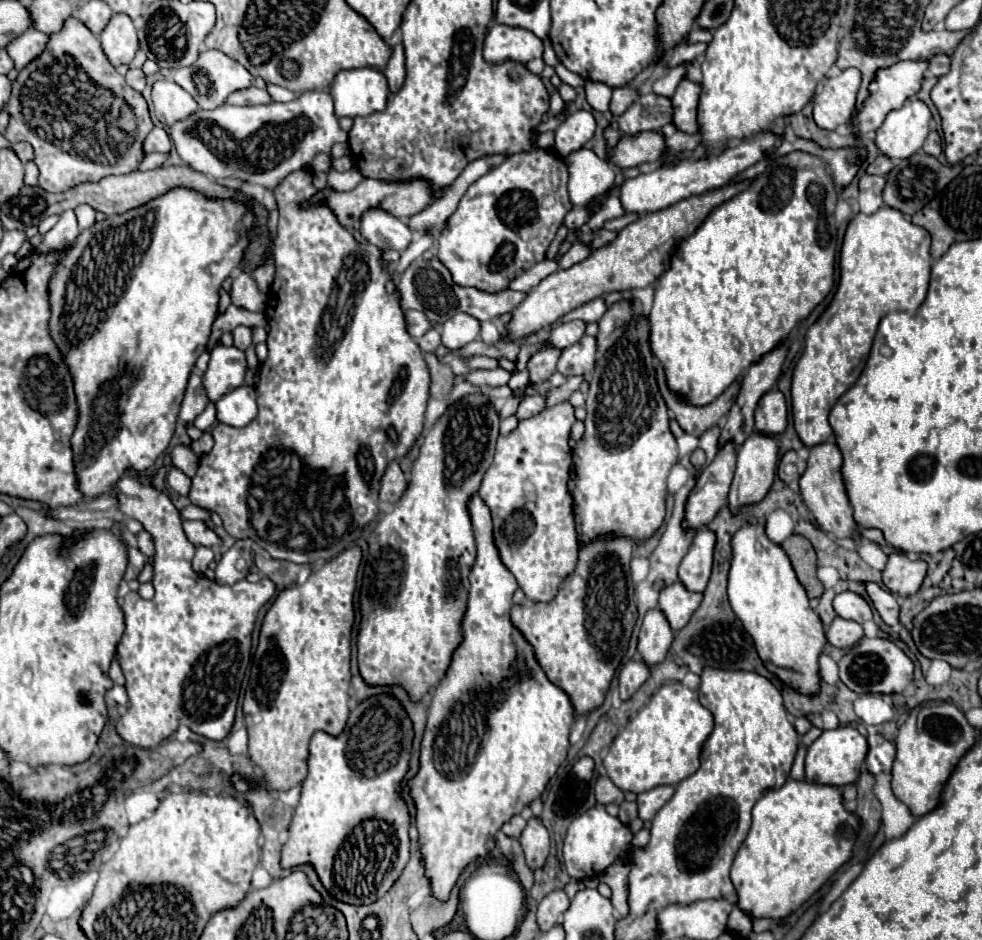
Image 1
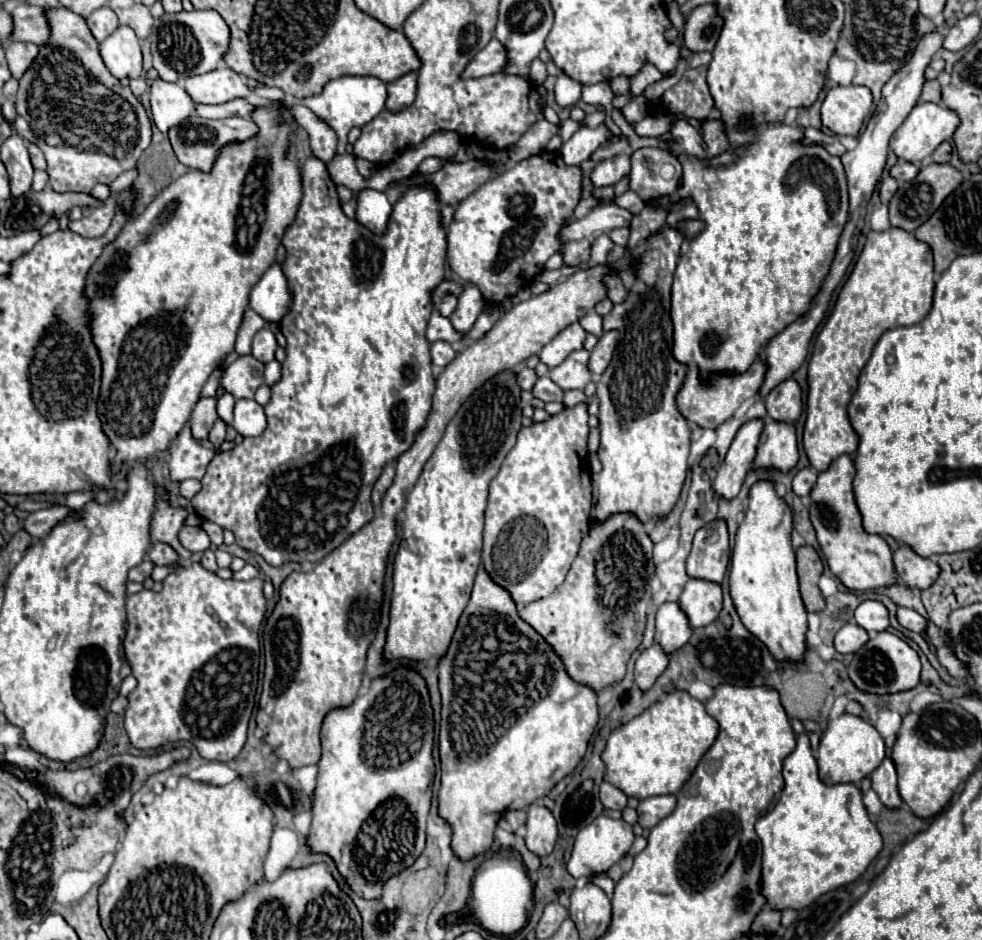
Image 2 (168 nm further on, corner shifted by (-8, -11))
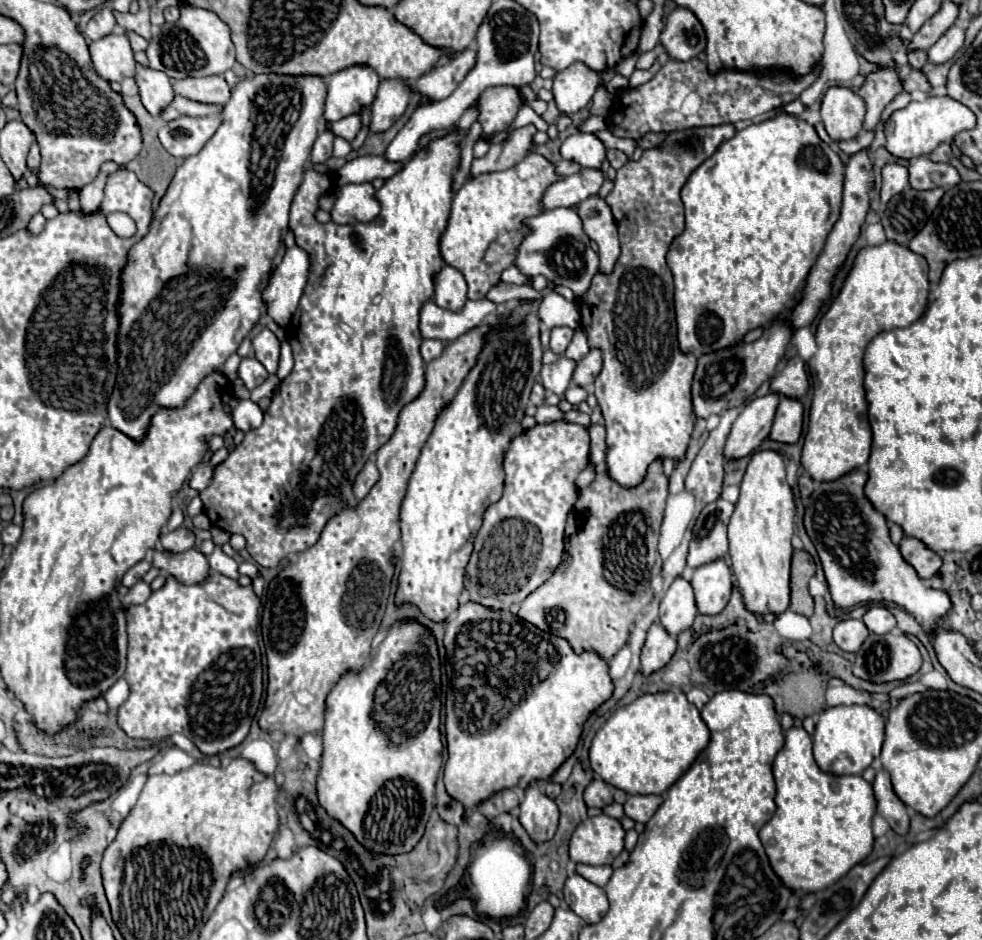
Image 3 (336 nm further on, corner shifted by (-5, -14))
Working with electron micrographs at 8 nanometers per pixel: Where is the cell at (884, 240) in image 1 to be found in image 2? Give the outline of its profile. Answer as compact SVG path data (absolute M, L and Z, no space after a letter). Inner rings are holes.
M891 227L881 233L871 231L867 235L865 247L861 251L851 275L847 277L827 323L823 325L821 333L817 335L817 339L813 343L813 355L811 355L809 369L807 369L809 393L807 393L807 421L805 421L805 429L803 429L803 449L805 449L811 465L817 471L825 471L829 467L829 463L843 453L855 453L859 437L855 435L855 431L847 419L847 405L859 387L859 375L861 375L863 367L867 365L867 359L871 357L875 343L887 329L901 327L901 325L915 325L927 317L927 313L933 305L933 291L935 291L933 253L927 243L915 239L915 235L911 235L899 227Z

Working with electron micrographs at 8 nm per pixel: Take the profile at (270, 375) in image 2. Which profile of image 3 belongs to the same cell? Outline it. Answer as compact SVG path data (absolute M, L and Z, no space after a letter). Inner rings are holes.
M270 376L264 384L260 384L256 390L252 390L252 400L258 402L264 396L274 396L274 392L278 390L278 384L280 384L278 376Z

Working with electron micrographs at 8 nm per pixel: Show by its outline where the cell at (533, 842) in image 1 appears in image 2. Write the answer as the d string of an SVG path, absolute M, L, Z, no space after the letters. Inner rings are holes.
M531 805L527 811L527 833L525 833L525 843L531 853L537 857L547 857L557 841L557 823L551 815L549 809Z

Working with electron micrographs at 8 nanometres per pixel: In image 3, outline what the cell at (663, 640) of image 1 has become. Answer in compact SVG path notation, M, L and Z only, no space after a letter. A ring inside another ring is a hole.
M680 576L672 582L672 586L660 602L660 622L672 636L678 636L680 632L692 626L696 614L698 610L694 590L690 582L684 576Z

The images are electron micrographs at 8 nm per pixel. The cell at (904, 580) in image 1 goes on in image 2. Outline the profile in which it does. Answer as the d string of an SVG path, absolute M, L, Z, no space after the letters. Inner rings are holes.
M901 545L893 553L893 563L895 563L895 571L897 571L899 579L907 587L919 589L919 591L929 589L935 583L935 579L939 577L939 571L941 571L937 563L933 563L931 559L919 557L915 551L911 551L905 545Z

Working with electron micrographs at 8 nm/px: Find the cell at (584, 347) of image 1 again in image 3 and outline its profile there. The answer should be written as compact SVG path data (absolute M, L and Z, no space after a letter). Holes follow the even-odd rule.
M562 356L560 360L552 362L552 364L544 364L542 372L540 372L540 382L546 390L562 396L566 392L566 388L572 382L572 374L574 374L576 362Z

